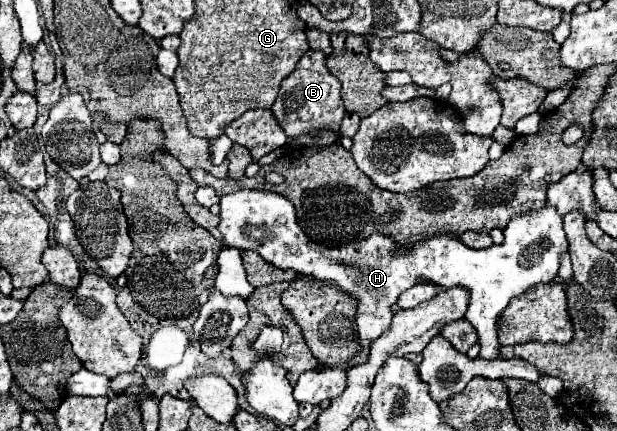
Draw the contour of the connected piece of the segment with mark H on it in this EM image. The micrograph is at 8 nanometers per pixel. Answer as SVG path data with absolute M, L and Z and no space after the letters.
M238 190L220 198L220 232L226 238L226 246L238 250L254 250L266 262L278 268L290 268L302 276L314 276L338 286L344 294L358 302L358 338L360 350L350 362L342 362L336 368L314 368L300 374L294 386L294 400L320 404L334 400L346 388L346 374L352 366L360 366L368 360L372 342L390 326L392 306L398 296L416 286L418 282L436 284L442 288L466 288L470 294L466 320L478 334L482 360L496 360L500 356L500 344L496 338L496 316L508 306L514 296L524 294L528 288L544 282L550 284L558 276L560 254L568 250L568 240L562 226L562 216L544 206L538 212L514 216L504 230L504 244L474 250L450 236L434 236L412 246L396 244L388 234L376 232L360 242L346 246L322 246L312 242L296 220L296 210L290 200L276 192Z

